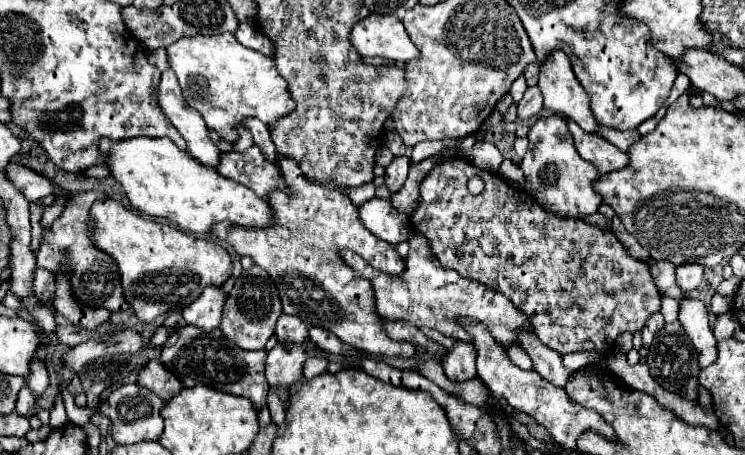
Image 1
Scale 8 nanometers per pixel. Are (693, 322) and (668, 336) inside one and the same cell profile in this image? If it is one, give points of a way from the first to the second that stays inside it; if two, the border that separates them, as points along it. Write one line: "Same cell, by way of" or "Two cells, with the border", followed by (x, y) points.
Two cells, with the border (678, 320), (680, 324), (683, 324), (684, 332), (687, 332), (692, 344), (696, 347), (700, 370)

